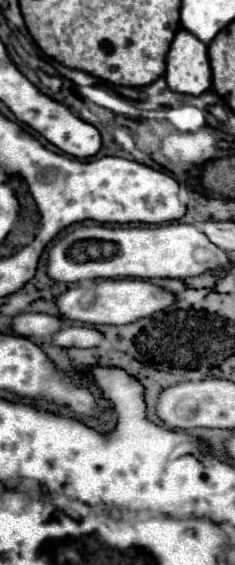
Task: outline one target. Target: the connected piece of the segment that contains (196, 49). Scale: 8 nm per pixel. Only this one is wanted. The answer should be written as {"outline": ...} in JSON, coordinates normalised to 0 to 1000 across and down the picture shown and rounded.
{"outline":[[[762,51],[711,94],[702,143],[728,161],[855,168],[898,158],[885,80],[830,62]]]}

